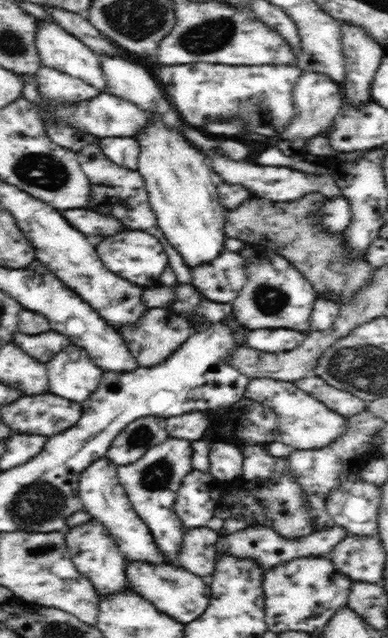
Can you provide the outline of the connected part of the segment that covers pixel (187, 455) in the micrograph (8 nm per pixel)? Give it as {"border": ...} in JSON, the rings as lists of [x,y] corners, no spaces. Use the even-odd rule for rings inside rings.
{"border":[[[166,439],[163,443],[151,447],[145,452],[141,459],[129,465],[118,466],[117,477],[123,486],[127,497],[131,500],[131,505],[135,513],[147,524],[155,545],[164,556],[166,561],[179,566],[179,549],[183,545],[183,535],[188,528],[177,516],[174,510],[177,490],[182,484],[187,472],[193,470],[191,463],[192,447],[191,442],[183,439]]]}

